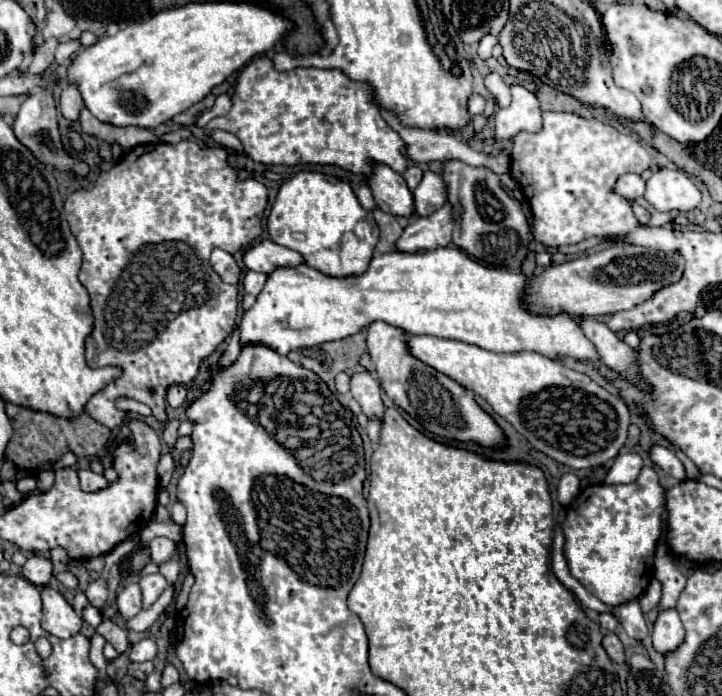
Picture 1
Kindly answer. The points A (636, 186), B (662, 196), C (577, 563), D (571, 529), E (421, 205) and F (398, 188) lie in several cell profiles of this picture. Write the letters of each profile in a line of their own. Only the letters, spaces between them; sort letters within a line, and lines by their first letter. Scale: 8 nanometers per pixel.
A
B
C D
E
F

